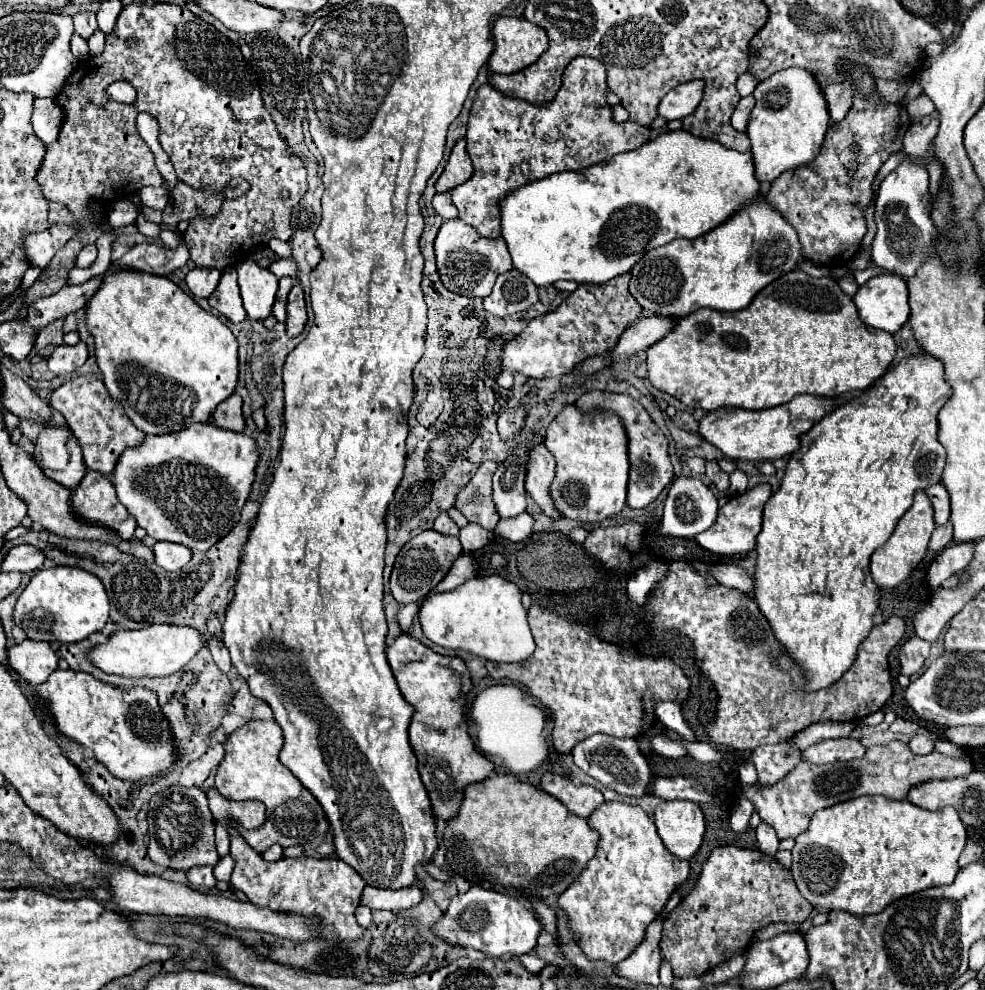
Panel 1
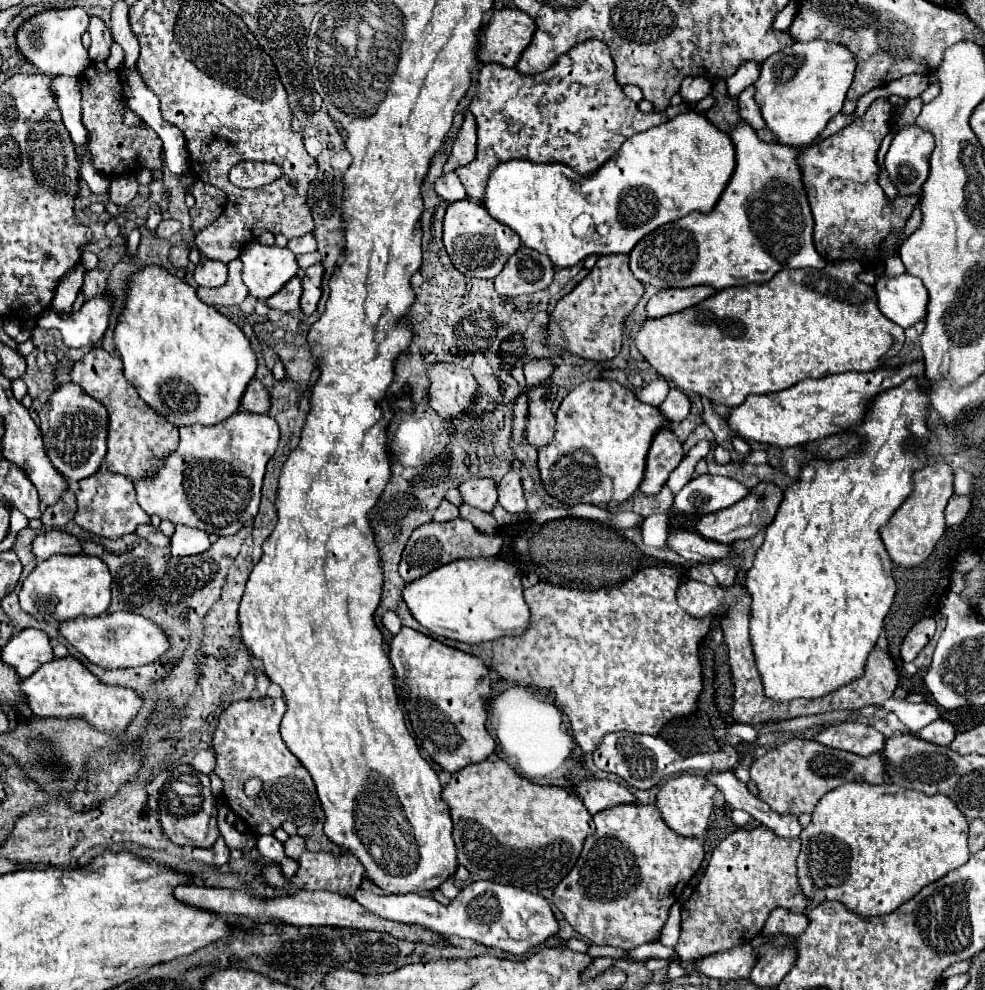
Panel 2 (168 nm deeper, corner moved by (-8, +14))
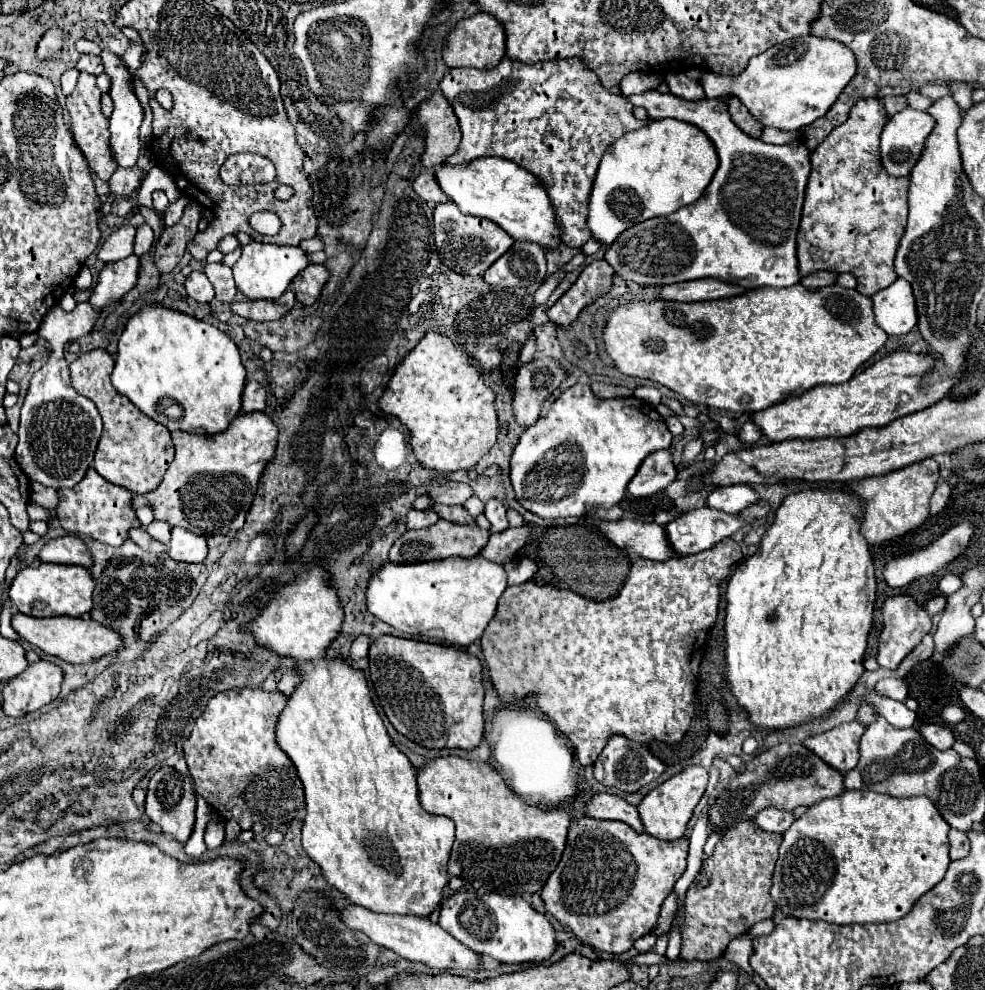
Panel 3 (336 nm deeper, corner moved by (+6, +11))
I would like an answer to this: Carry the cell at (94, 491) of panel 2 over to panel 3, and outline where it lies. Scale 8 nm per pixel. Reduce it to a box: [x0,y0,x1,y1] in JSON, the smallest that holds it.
[57,468,139,546]

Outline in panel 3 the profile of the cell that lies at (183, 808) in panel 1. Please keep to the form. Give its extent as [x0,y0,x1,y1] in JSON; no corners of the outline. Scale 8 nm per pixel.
[145,766,195,844]

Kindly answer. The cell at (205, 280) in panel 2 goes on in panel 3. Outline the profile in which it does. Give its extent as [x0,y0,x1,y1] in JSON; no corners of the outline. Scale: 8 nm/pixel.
[185,272,213,302]

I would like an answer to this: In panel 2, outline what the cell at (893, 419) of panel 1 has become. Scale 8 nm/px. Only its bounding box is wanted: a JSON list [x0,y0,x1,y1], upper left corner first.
[745,379,929,701]

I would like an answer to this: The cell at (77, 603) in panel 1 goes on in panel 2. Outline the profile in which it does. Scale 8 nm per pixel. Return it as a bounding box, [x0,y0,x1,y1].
[19,555,111,623]

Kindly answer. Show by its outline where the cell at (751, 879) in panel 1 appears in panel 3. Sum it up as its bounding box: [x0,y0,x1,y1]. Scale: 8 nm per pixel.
[679,822,783,960]

